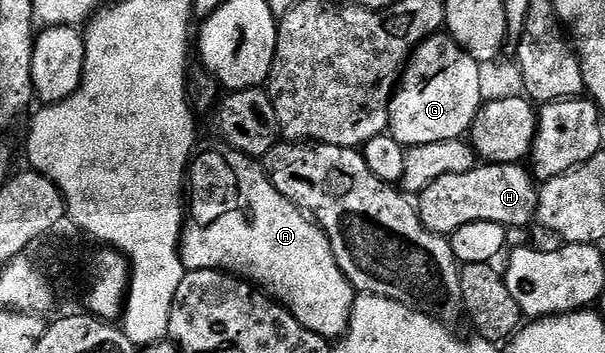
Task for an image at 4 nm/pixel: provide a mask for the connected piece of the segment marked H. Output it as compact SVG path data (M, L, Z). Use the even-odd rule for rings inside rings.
M486 162L467 173L447 173L447 177L439 177L439 181L427 185L427 189L416 196L415 206L426 229L452 237L463 225L471 225L471 221L491 221L507 229L532 224L537 218L538 194L538 184L528 166Z

